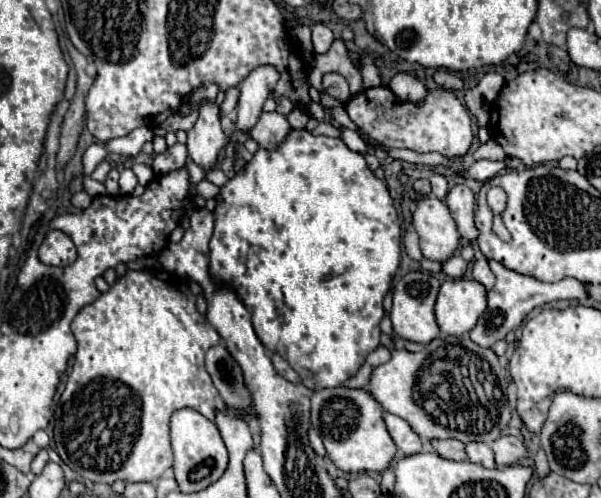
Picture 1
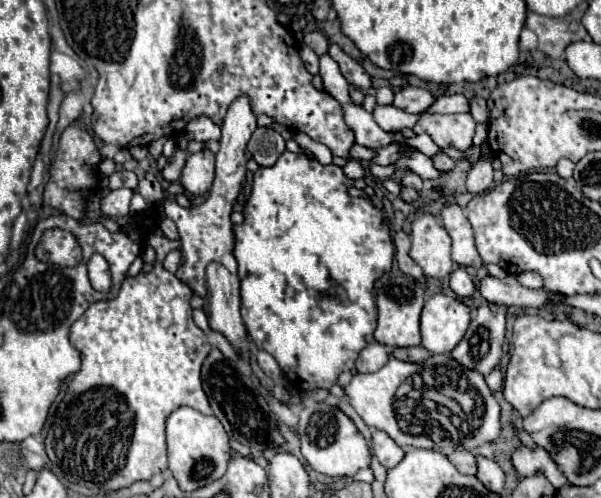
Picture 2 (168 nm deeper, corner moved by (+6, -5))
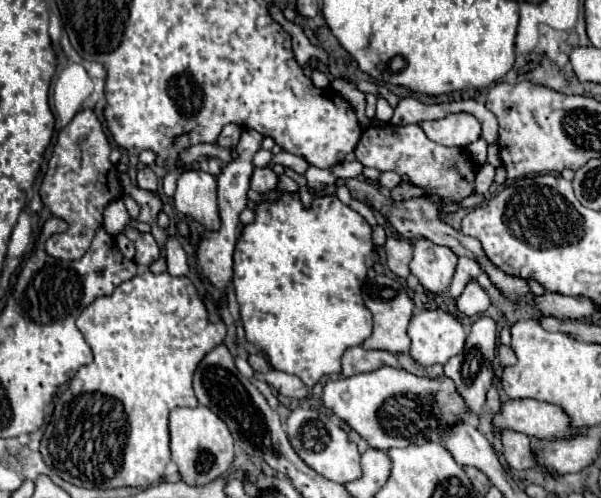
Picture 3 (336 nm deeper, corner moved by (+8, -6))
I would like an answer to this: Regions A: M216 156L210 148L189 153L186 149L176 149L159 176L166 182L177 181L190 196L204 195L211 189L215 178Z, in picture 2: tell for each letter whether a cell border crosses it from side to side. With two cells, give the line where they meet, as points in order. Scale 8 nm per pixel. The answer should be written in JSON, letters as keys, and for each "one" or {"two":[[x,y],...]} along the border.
{"A":{"two":[[189,153],[185,157],[178,181]]}}

